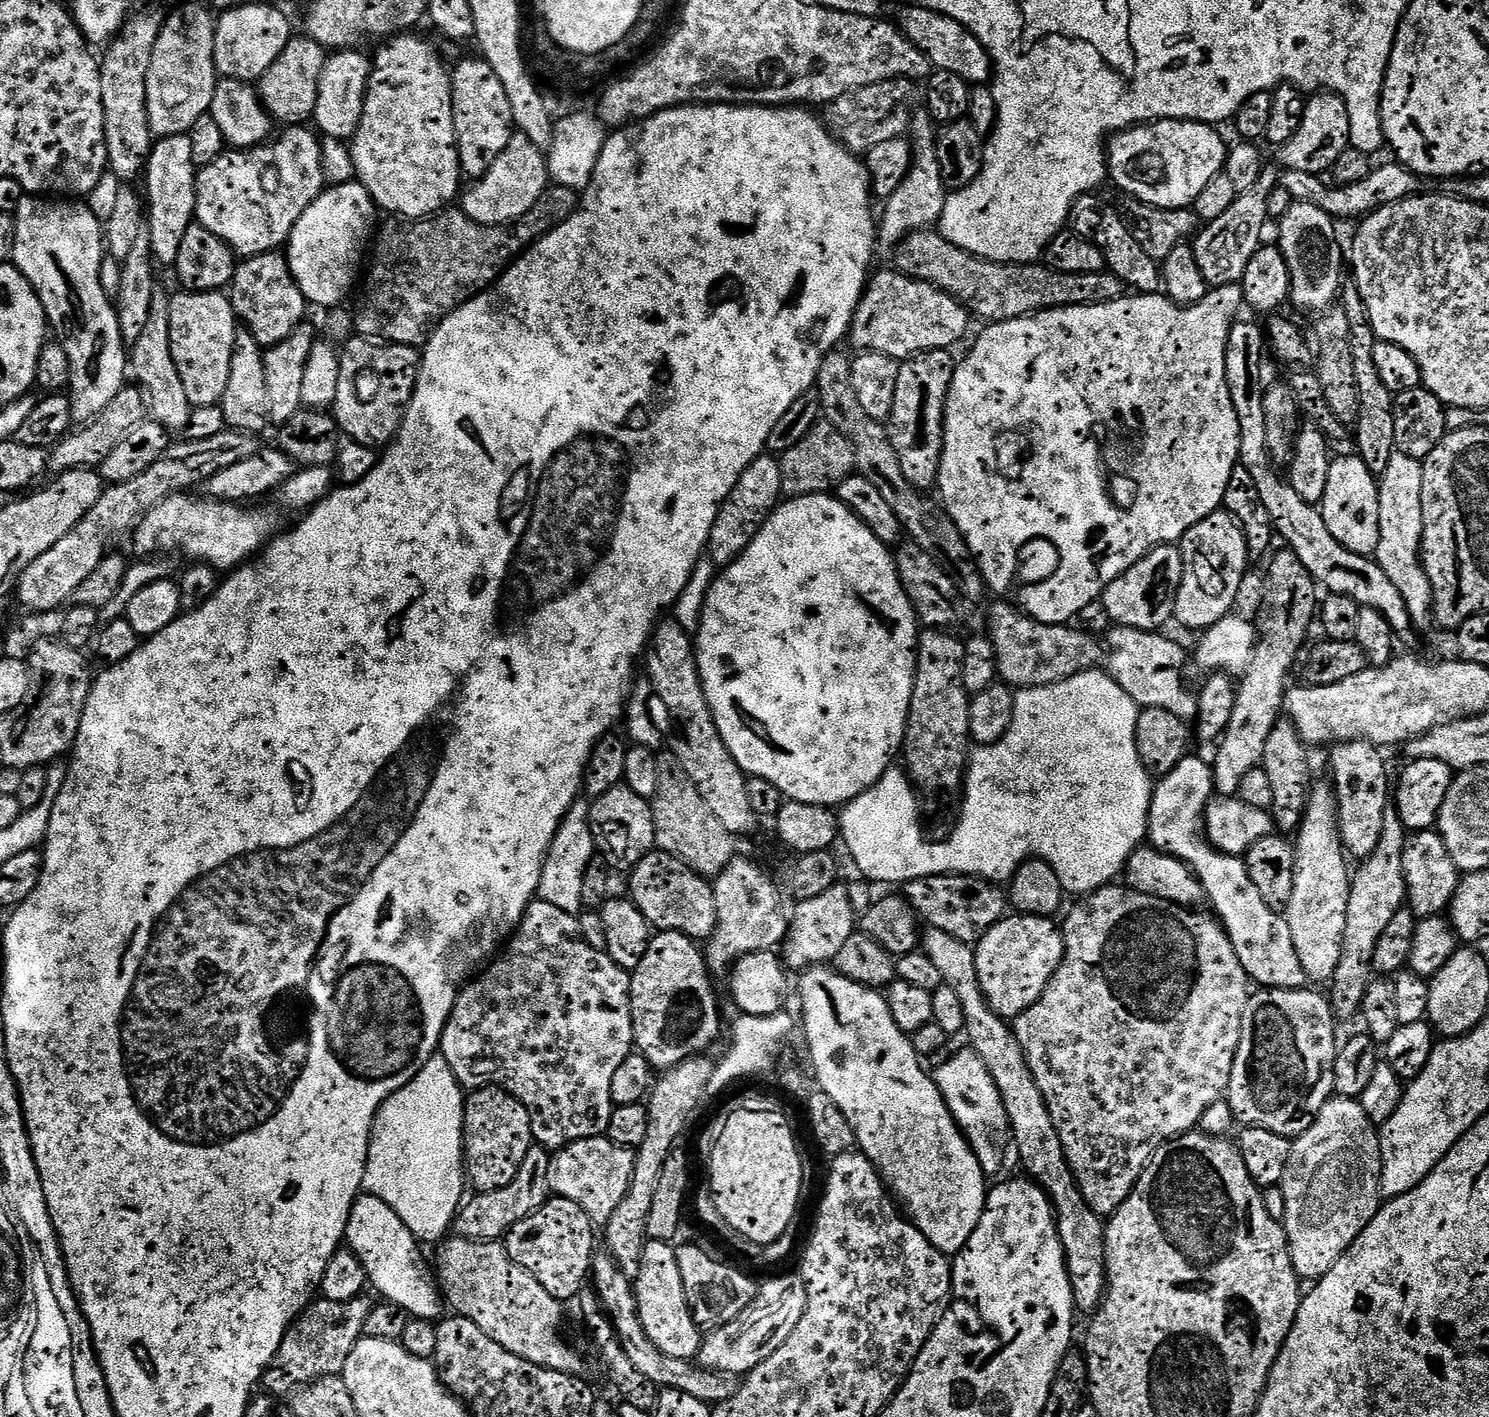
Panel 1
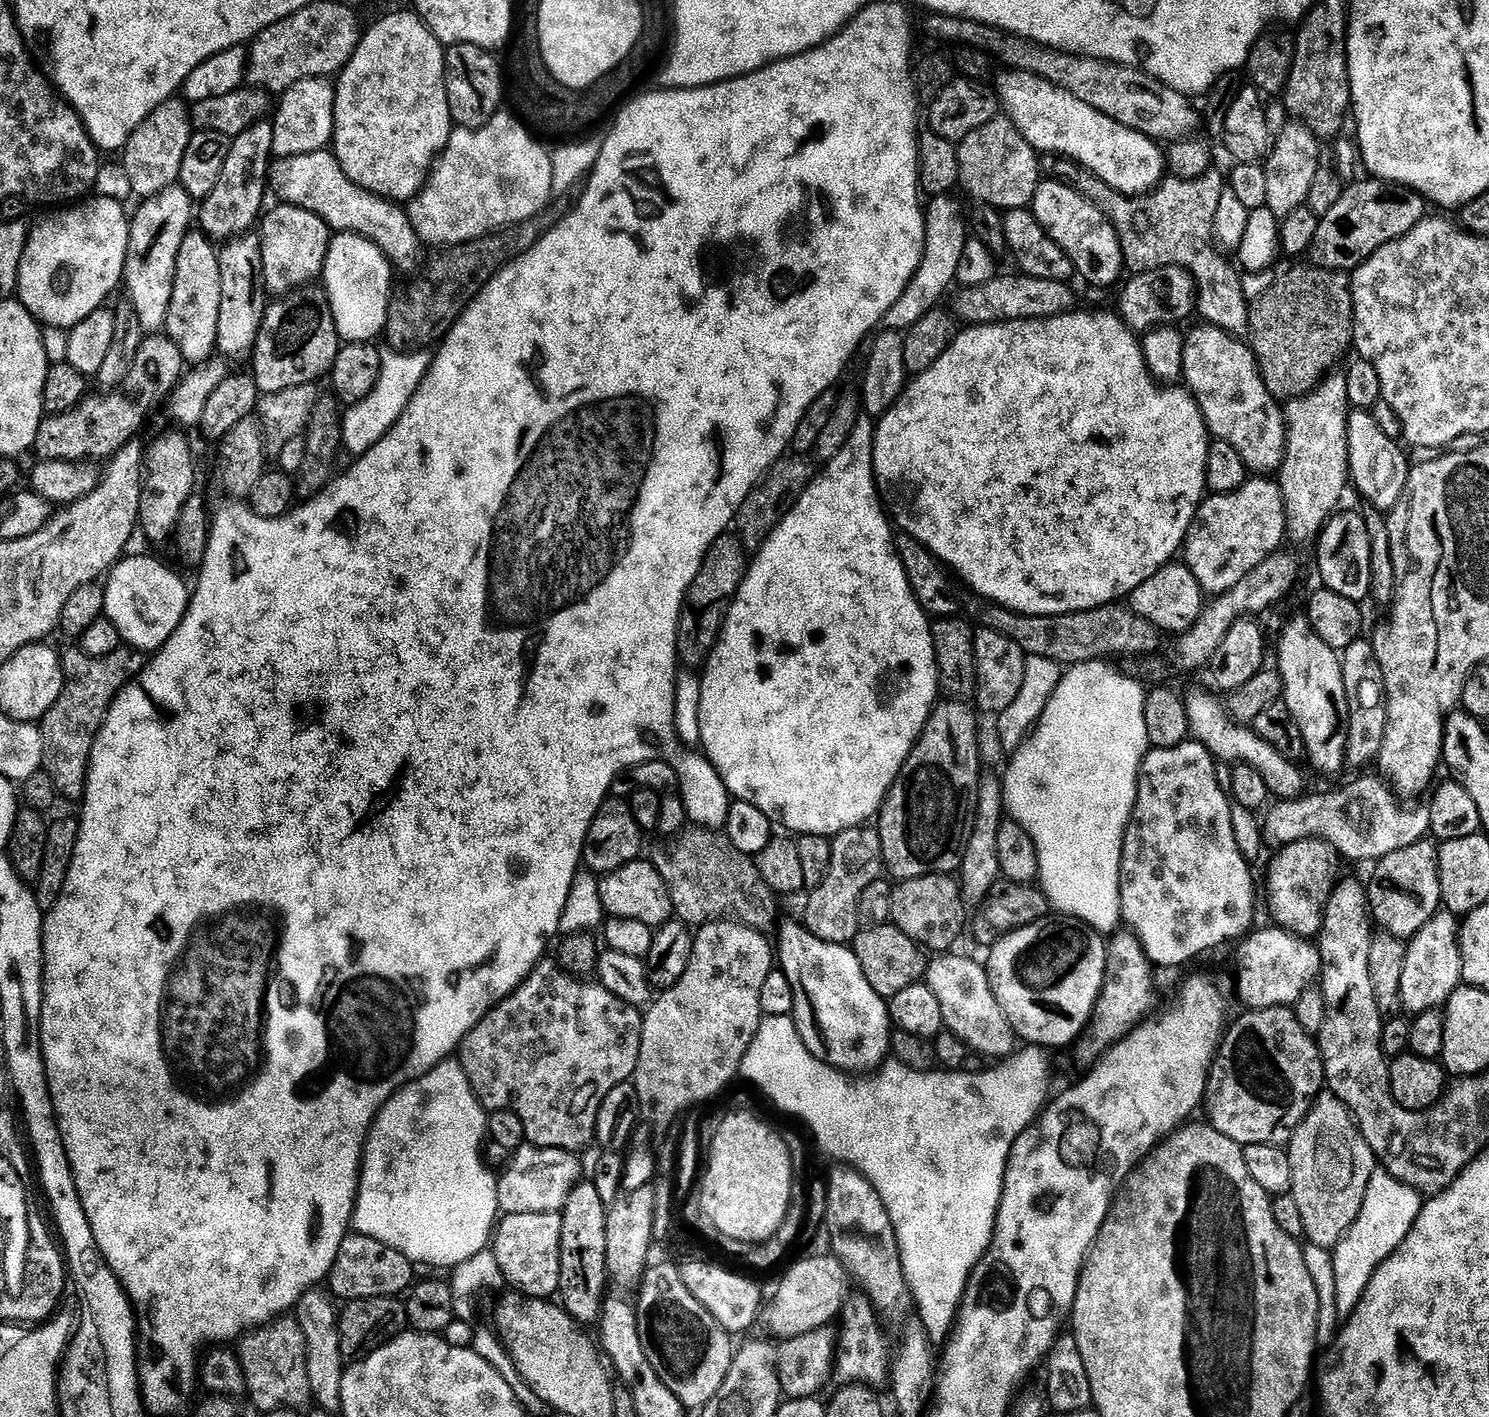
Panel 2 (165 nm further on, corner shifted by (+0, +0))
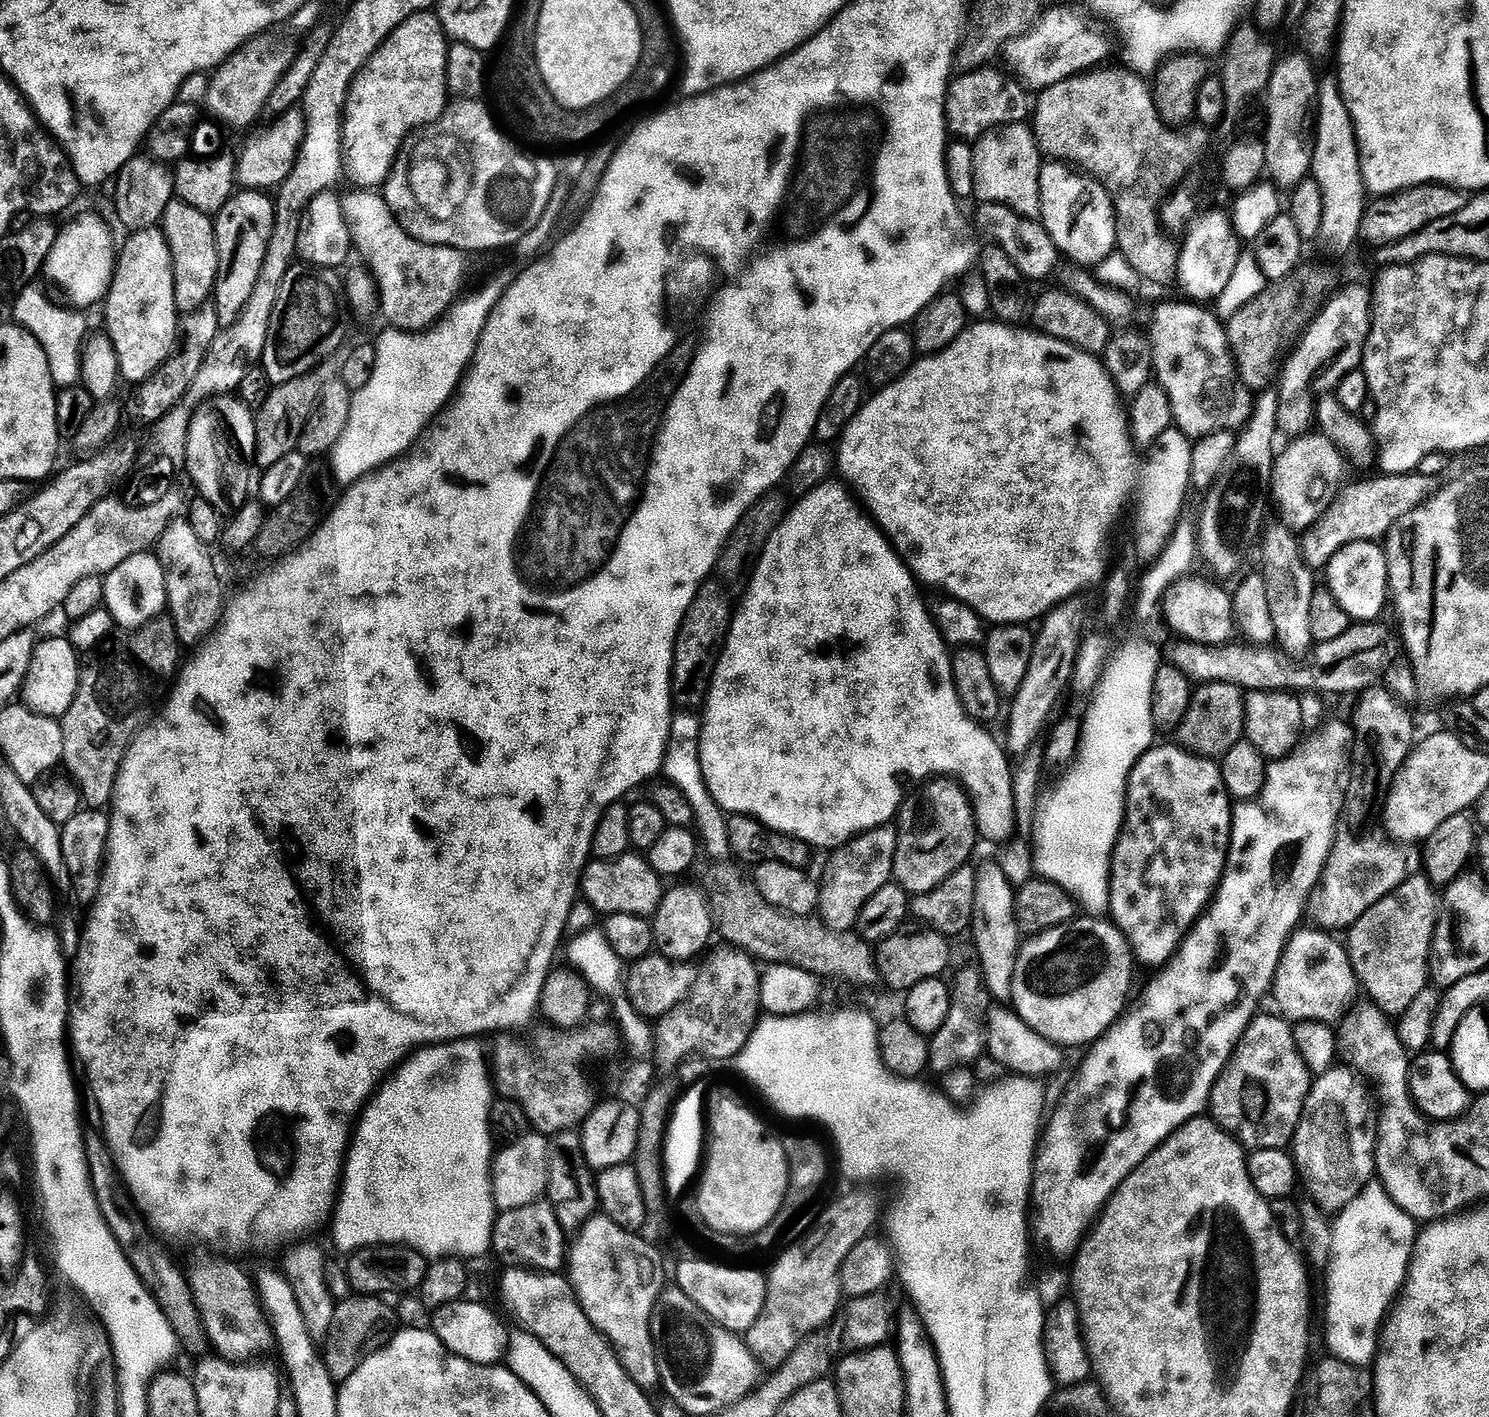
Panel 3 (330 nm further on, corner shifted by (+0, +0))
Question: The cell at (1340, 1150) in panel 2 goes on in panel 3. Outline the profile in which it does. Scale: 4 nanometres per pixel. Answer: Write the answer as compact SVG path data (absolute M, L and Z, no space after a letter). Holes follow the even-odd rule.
M1333 1067L1326 1074L1315 1077L1312 1081L1312 1090L1308 1093L1308 1101L1304 1103L1304 1110L1322 1108L1328 1102L1340 1102L1340 1106L1366 1103L1366 1108L1358 1116L1348 1118L1352 1138L1344 1138L1340 1128L1334 1130L1332 1120L1308 1118L1305 1112L1302 1114L1294 1137L1296 1166L1303 1183L1304 1180L1308 1183L1307 1191L1321 1193L1325 1198L1338 1198L1343 1192L1353 1192L1357 1196L1374 1179L1374 1173L1378 1168L1378 1136L1374 1131L1374 1118L1372 1122L1374 1104L1367 1086L1362 1082L1364 1080L1356 1072L1348 1076L1350 1071L1352 1071L1351 1067L1346 1072L1337 1072ZM1352 1140L1358 1148L1358 1154L1350 1152Z

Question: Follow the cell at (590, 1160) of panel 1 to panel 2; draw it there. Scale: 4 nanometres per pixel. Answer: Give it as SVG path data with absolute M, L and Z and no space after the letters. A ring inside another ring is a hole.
M525 1143L517 1152L511 1153L508 1169L499 1173L496 1189L500 1212L510 1214L538 1214L539 1212L560 1212L572 1188L582 1180L581 1157L561 1148L539 1148Z

